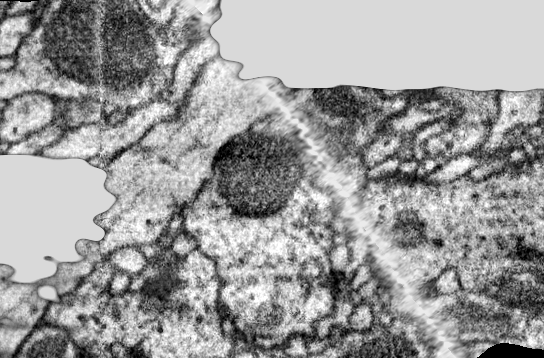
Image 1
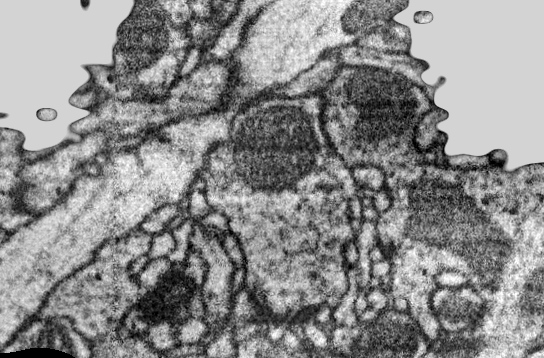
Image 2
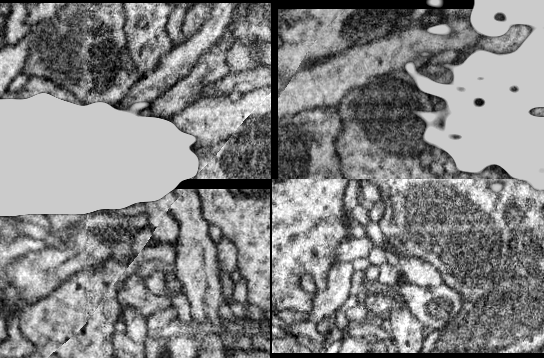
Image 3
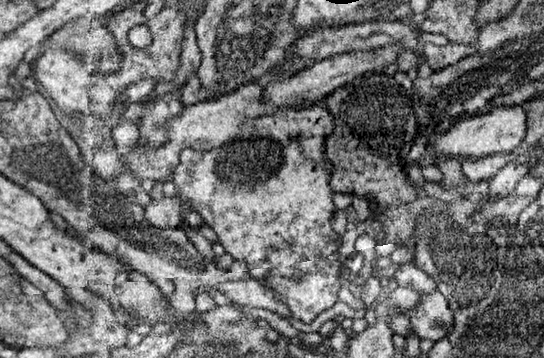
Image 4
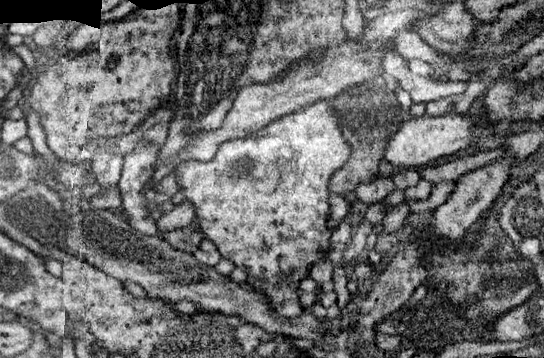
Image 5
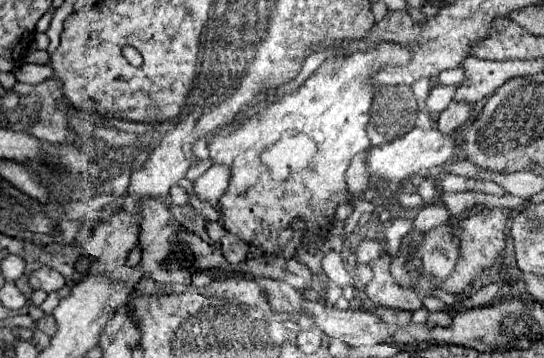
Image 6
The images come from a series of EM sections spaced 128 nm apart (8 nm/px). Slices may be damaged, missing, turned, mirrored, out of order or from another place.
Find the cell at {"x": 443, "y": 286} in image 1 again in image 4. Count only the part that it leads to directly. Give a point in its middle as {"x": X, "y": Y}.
{"x": 408, "y": 274}

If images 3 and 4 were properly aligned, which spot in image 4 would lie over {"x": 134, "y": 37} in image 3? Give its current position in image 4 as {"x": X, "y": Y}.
{"x": 134, "y": 26}

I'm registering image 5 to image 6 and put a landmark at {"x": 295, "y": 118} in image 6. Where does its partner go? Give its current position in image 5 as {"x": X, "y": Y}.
{"x": 279, "y": 128}

